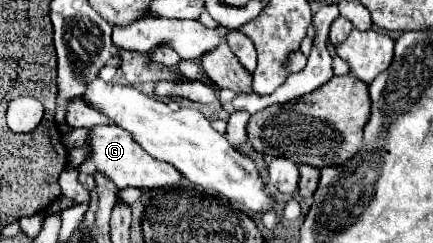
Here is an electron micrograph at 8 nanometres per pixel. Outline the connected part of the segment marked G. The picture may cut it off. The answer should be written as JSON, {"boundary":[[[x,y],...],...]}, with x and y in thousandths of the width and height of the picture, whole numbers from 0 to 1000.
{"boundary":[[[229,514],[224,531],[210,531],[210,605],[215,630],[210,646],[182,679],[180,704],[187,712],[242,712],[275,778],[284,770],[321,770],[321,778],[372,778],[372,770],[413,770],[423,720],[413,695],[400,679],[386,679],[376,663],[363,663],[326,597],[312,588],[298,539],[279,523],[256,523],[256,514]]]}

